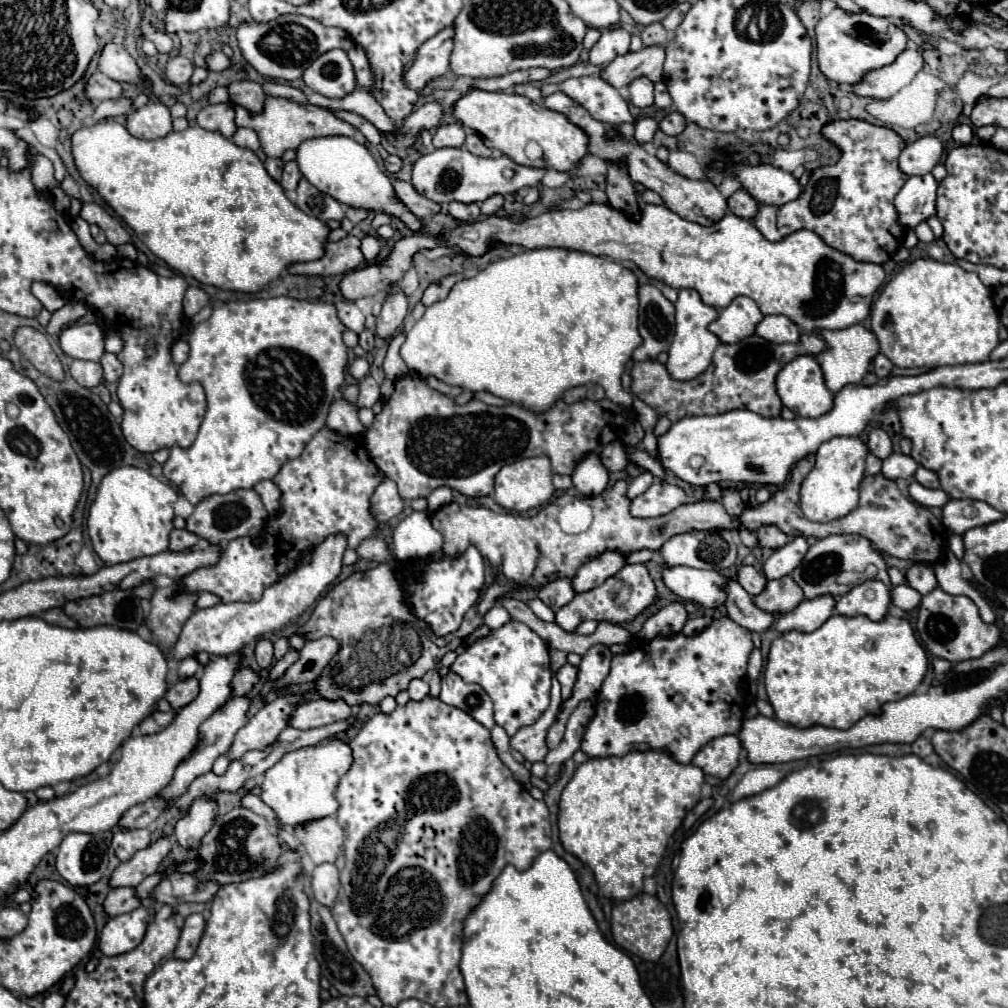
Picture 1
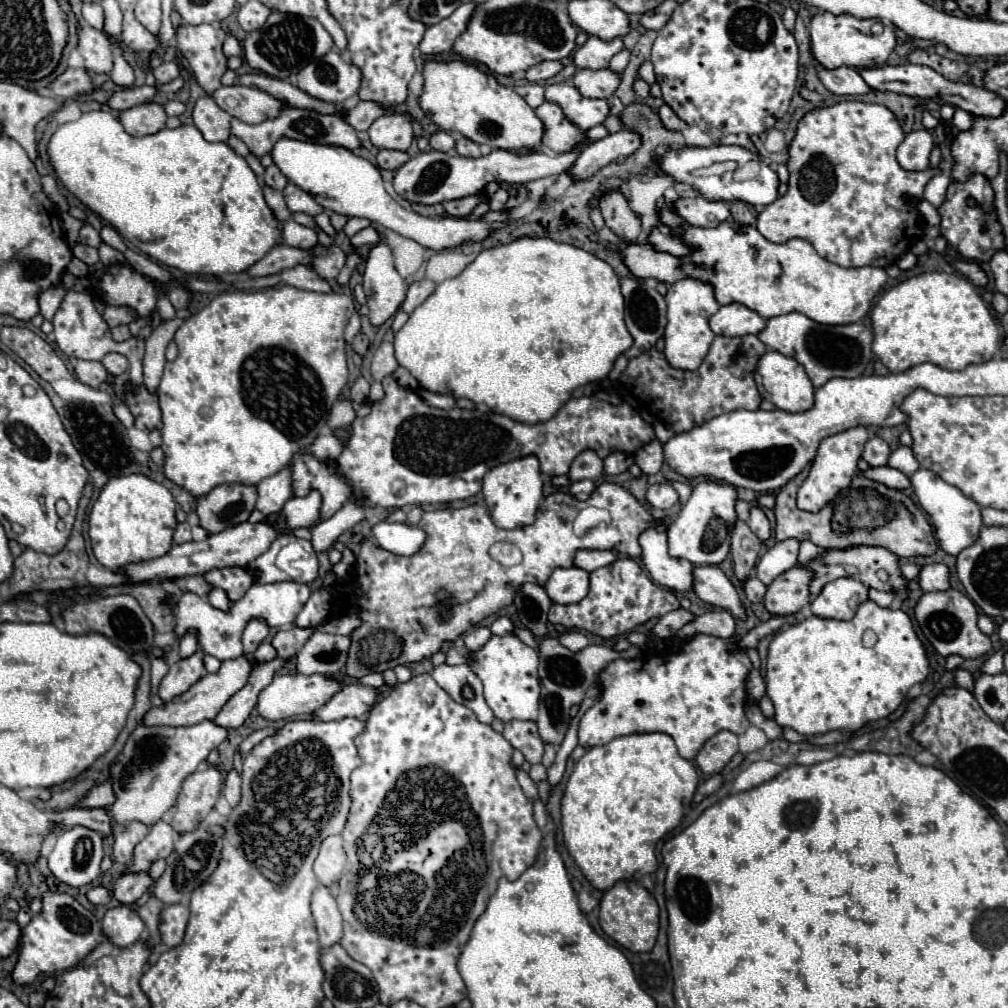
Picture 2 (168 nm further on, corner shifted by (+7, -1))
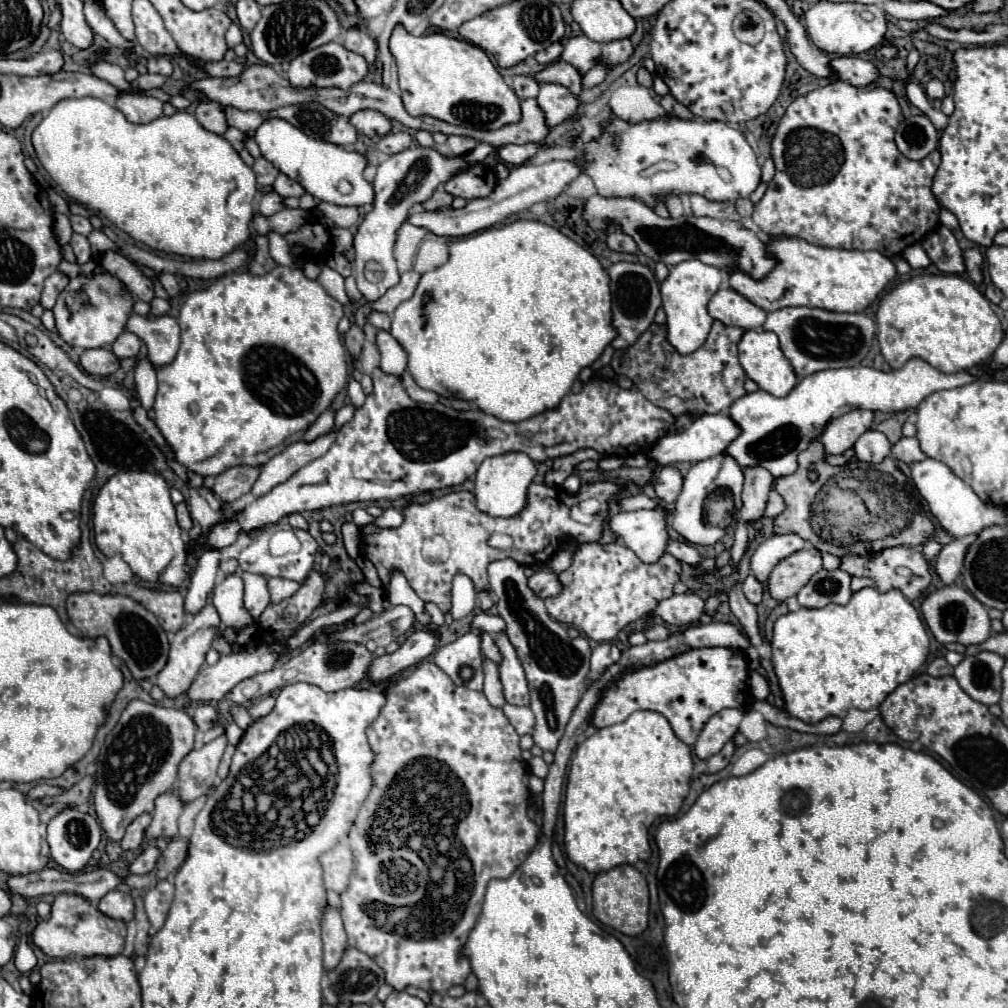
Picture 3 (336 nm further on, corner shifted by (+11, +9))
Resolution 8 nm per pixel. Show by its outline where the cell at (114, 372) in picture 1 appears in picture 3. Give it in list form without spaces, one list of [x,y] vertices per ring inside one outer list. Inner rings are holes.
[[[122,333],[122,337],[118,337],[118,341],[114,341],[110,349],[118,359],[136,357],[140,351],[140,339],[134,333]]]

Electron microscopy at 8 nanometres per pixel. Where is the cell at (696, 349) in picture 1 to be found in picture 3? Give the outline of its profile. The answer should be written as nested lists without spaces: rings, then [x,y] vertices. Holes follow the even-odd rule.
[[[694,259],[678,263],[668,273],[668,277],[660,283],[664,311],[666,311],[668,341],[678,353],[690,355],[704,345],[704,341],[710,333],[712,321],[714,321],[708,315],[706,305],[708,305],[710,297],[718,291],[720,283],[722,283],[722,271],[720,269],[714,269],[712,265],[702,265],[702,261],[694,261]]]

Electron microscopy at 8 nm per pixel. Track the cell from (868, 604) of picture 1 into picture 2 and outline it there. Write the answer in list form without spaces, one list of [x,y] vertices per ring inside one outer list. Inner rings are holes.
[[[844,577],[826,583],[810,603],[810,609],[816,617],[822,619],[850,621],[854,617],[854,609],[866,599],[868,599],[868,587],[858,579]]]

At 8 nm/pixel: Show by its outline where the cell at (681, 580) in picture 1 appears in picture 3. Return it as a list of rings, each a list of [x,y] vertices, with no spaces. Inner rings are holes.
[[[644,509],[644,511],[622,511],[610,517],[610,529],[614,535],[632,549],[640,561],[654,563],[666,553],[670,541],[668,535],[668,513],[666,509]]]

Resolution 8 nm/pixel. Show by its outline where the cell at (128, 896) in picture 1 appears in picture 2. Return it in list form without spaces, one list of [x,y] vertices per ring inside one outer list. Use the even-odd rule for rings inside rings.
[[[144,871],[144,873],[126,873],[116,881],[116,885],[112,889],[112,895],[120,903],[128,905],[128,903],[138,901],[150,889],[150,885],[152,885],[152,877],[150,877],[148,871]]]

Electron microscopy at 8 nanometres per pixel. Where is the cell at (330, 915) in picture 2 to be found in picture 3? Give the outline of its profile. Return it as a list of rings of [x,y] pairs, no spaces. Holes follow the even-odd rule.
[[[326,905],[322,917],[322,943],[324,943],[324,967],[330,971],[338,965],[342,951],[346,949],[346,931],[342,925],[340,911]]]

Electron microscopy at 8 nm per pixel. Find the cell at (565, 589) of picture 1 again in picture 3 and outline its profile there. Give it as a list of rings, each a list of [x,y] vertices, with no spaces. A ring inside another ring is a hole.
[[[514,559],[490,563],[488,579],[492,593],[498,597],[496,607],[500,617],[506,621],[506,633],[512,645],[518,649],[518,657],[526,669],[530,685],[530,709],[536,717],[536,731],[532,739],[542,751],[556,751],[566,723],[580,701],[580,689],[590,671],[592,647],[584,637],[570,639],[566,627],[548,615],[544,599],[528,587],[524,567]]]

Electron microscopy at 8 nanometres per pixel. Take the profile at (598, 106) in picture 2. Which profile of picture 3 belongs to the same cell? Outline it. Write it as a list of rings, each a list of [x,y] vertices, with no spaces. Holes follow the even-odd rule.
[[[542,83],[540,85],[540,95],[536,97],[538,105],[542,107],[546,115],[546,123],[550,127],[570,119],[578,111],[578,97],[570,93],[564,85],[554,85],[554,83]]]

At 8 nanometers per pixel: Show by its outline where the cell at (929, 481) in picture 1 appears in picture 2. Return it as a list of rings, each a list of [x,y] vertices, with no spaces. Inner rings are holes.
[[[918,469],[910,477],[910,481],[912,481],[914,493],[916,493],[922,509],[930,515],[930,519],[934,523],[934,533],[940,541],[940,547],[948,555],[958,555],[962,549],[976,543],[976,539],[980,535],[980,527],[982,527],[982,515],[980,515],[982,507],[978,503],[968,499],[958,487],[946,483],[938,473],[928,471],[928,469]]]

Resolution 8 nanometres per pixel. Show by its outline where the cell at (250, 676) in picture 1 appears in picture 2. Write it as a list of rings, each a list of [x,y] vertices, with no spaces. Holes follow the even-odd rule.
[[[246,657],[224,661],[218,673],[208,673],[198,683],[194,683],[186,693],[174,697],[172,701],[164,703],[162,707],[152,707],[148,711],[148,715],[144,717],[144,723],[148,727],[154,727],[154,725],[196,725],[200,721],[214,719],[214,715],[218,715],[218,711],[224,707],[224,703],[248,683],[250,671],[252,671],[252,663]]]

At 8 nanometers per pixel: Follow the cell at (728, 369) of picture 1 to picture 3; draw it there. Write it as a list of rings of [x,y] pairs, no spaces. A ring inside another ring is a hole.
[[[714,321],[706,343],[690,355],[680,355],[668,345],[666,327],[652,323],[634,345],[616,351],[610,365],[618,375],[630,377],[648,401],[666,409],[676,419],[682,415],[698,419],[702,413],[724,413],[738,397],[746,395],[746,373],[738,363],[738,343],[744,333],[740,327]]]

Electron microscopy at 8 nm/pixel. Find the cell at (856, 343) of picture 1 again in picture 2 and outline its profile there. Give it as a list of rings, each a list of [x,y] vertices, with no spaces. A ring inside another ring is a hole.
[[[788,313],[772,317],[766,329],[758,333],[758,339],[786,357],[796,359],[808,373],[812,385],[818,389],[832,377],[858,377],[864,373],[872,359],[872,331],[864,323],[848,325],[820,325],[802,313]]]

